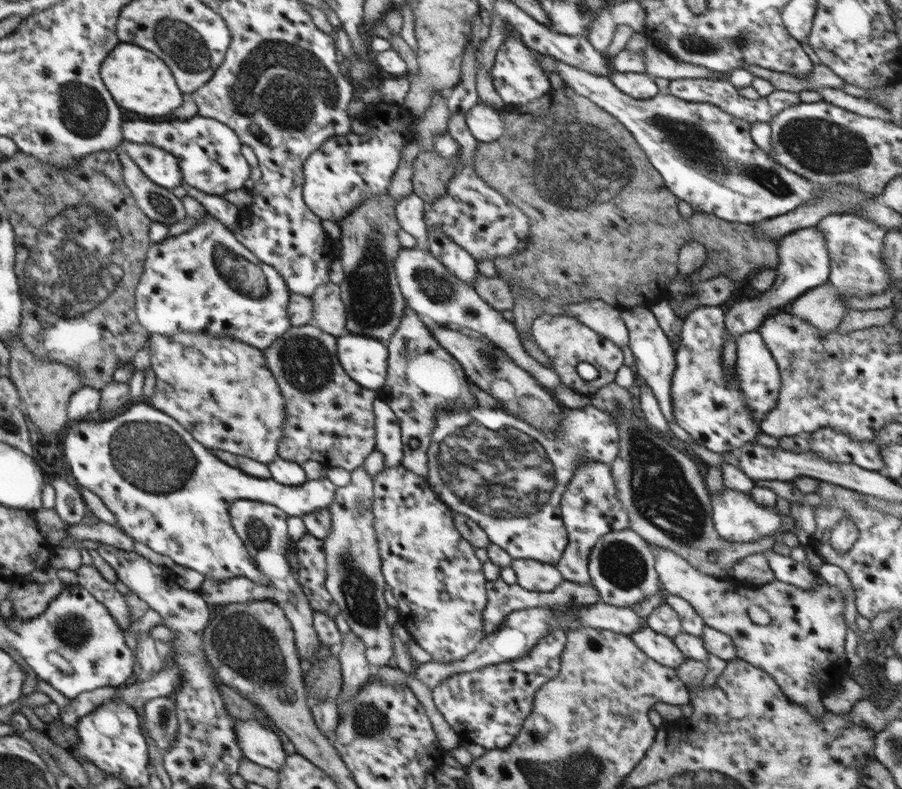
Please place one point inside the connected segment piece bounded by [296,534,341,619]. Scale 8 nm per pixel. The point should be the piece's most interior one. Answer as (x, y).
(311, 557)

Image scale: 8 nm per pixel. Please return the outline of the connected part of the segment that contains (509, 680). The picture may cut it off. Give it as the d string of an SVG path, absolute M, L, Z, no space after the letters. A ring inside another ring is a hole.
M556 630L543 637L522 658L452 674L432 688L434 704L464 743L480 744L487 750L506 748L530 714L536 690L558 676L566 642L566 633Z

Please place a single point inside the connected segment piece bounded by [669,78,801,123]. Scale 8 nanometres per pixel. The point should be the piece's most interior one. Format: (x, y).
(718, 92)

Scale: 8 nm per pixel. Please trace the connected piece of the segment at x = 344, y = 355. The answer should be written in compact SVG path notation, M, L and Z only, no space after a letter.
M348 332L338 337L337 348L338 360L346 374L362 387L379 392L387 377L386 342Z

